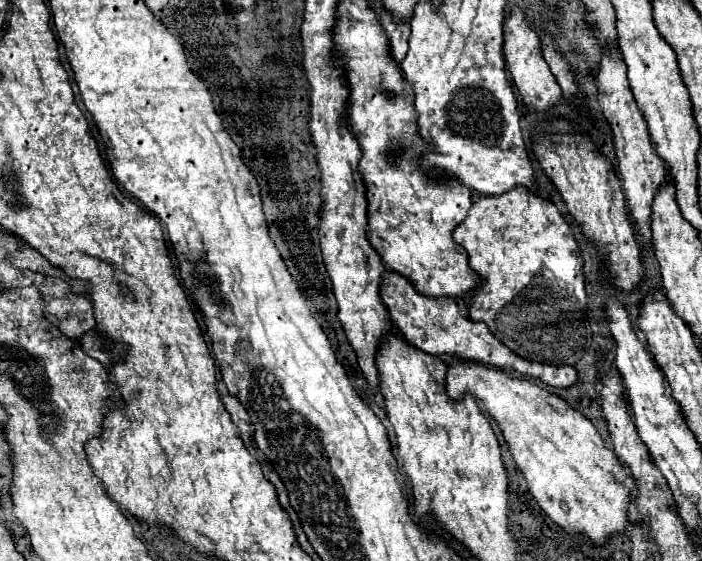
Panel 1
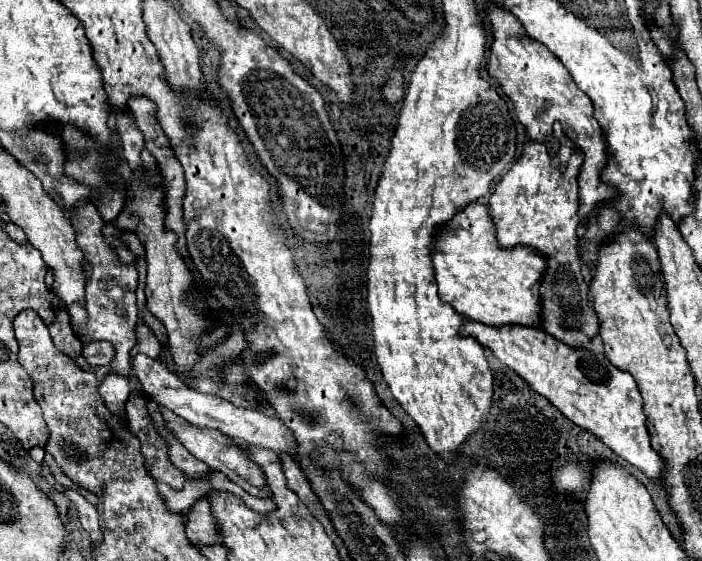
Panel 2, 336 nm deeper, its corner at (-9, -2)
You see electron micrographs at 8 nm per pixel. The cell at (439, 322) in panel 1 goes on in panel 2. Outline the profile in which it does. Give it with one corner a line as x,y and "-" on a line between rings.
467,320
461,326
461,336
471,336
483,348
489,348
505,366
515,370
521,380
557,406
571,422
593,432
615,454
643,470
649,478
659,480
663,460
649,444
641,394
631,374
615,368
603,354
597,356
591,350
587,350
587,354
585,350
573,350
533,326
509,324
495,328

